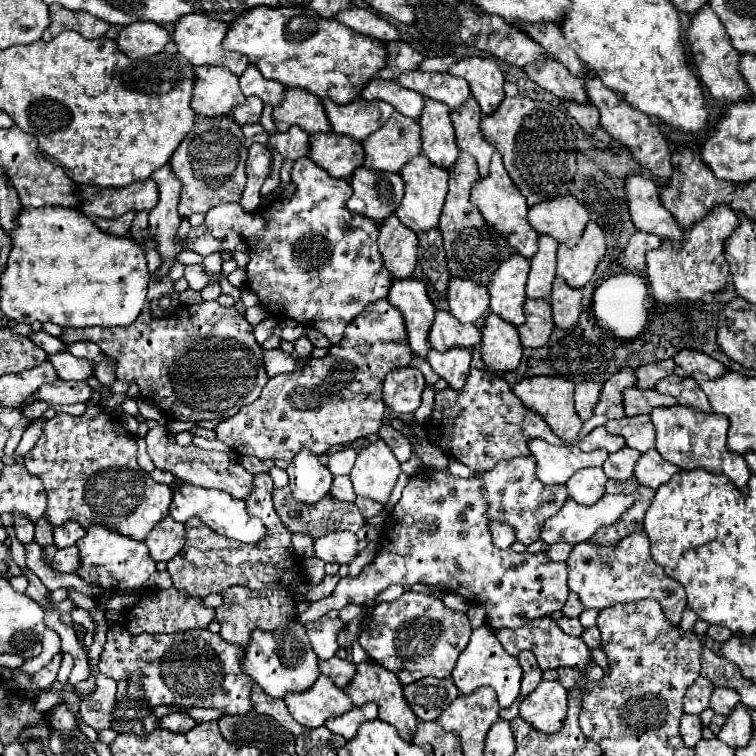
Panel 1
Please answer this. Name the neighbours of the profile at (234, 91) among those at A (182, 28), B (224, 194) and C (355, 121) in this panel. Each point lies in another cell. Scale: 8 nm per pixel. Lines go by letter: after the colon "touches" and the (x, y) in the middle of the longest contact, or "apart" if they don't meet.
A: touches (221, 66)
B: touches (213, 116)
C: apart

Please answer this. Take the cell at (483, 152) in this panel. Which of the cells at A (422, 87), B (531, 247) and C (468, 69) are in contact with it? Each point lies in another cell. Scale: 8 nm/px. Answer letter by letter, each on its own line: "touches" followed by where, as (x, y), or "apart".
A: touches (462, 106)
B: touches (489, 165)
C: touches (479, 104)

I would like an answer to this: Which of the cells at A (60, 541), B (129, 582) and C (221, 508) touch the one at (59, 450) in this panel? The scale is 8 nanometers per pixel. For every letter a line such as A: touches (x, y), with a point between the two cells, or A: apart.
A: touches (72, 521)
B: touches (115, 532)
C: touches (171, 500)

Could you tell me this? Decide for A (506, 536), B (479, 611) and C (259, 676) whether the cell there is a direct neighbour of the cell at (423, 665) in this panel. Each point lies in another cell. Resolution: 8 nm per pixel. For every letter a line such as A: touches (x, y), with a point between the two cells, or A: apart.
A: apart
B: touches (469, 620)
C: apart

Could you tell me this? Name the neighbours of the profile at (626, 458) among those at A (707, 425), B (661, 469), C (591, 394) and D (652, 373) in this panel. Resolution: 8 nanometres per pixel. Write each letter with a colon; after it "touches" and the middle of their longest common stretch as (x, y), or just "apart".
A: apart
B: touches (635, 464)
C: apart
D: apart

